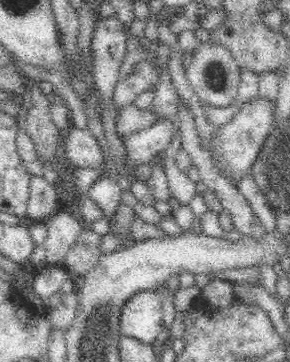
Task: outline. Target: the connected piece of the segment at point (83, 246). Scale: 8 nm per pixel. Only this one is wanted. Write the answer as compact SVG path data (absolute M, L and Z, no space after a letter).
M83 230L71 245L61 266L75 279L78 280L81 276L87 274L97 264L101 256L100 238L101 236L93 230Z

